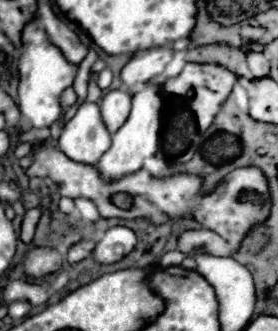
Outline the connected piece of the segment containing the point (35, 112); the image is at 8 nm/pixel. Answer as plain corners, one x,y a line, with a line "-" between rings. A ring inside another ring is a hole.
29,20
23,26
21,42
23,42
23,50
17,60
19,110
21,110
23,118
27,118
31,122
33,128
45,128
45,126
51,126
59,118
59,114
61,114
59,98
61,98
63,90
73,86
79,66
69,62
63,56
63,52
49,40
45,30
37,28
37,20

